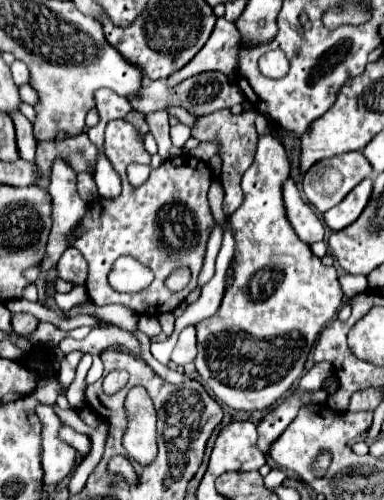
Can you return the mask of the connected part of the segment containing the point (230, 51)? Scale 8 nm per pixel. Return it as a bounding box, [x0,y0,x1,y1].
[167,17,241,87]

